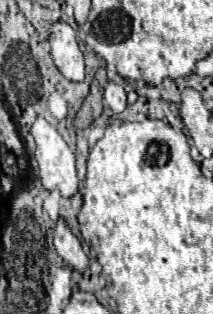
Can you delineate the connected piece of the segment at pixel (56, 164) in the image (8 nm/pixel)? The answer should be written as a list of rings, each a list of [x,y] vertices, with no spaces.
[[[38,117],[32,125],[36,141],[36,161],[40,167],[42,187],[48,191],[58,189],[62,197],[78,193],[78,177],[74,167],[74,153],[68,149],[60,133],[44,119]]]

